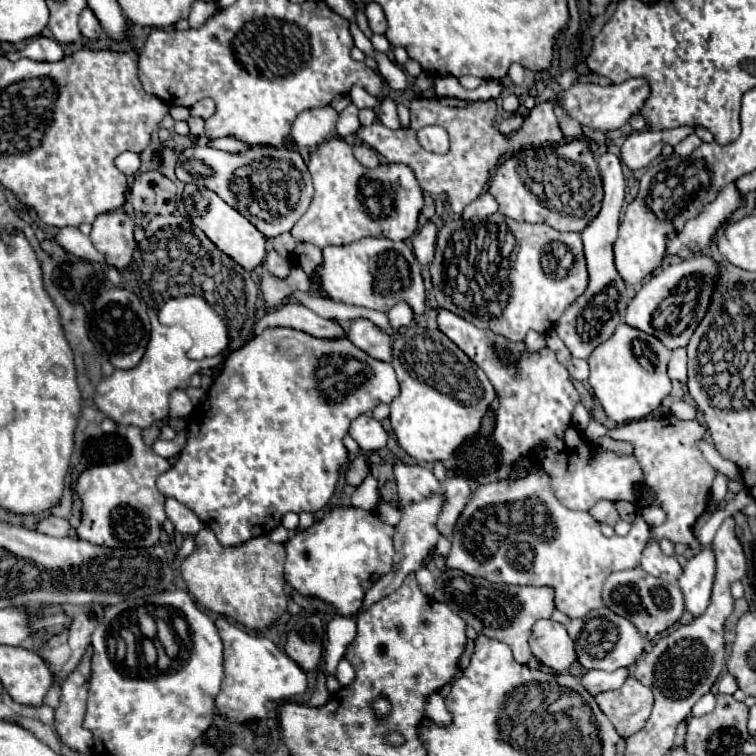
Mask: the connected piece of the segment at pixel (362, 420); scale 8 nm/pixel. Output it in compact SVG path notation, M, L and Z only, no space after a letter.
M360 415L358 419L354 419L350 425L350 435L366 453L380 451L388 443L388 431L370 415Z

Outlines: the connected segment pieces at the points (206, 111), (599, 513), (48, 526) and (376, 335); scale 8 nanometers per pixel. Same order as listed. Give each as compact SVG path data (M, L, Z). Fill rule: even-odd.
M202 99L202 101L198 101L198 103L194 103L192 107L190 107L190 113L194 115L194 117L202 117L202 119L208 119L210 115L214 115L214 109L216 109L216 103L212 101L212 99Z
M600 501L600 503L596 503L596 505L590 509L590 515L592 515L598 523L608 523L608 525L614 525L614 523L620 519L616 507L614 507L610 501Z
M50 515L38 525L38 531L46 533L46 535L52 535L52 537L68 537L72 533L72 525L66 519Z
M354 319L352 327L348 331L348 339L362 351L366 351L370 357L378 361L390 361L392 359L392 339L386 331L376 327L368 319Z

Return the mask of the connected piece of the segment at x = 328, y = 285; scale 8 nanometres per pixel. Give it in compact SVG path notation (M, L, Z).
M366 237L350 245L326 247L324 263L318 269L322 279L318 289L326 291L334 301L342 301L346 305L368 307L386 313L394 307L394 303L406 301L414 315L422 315L426 311L426 289L422 281L422 269L418 269L418 261L410 247L402 241L390 241L384 237Z

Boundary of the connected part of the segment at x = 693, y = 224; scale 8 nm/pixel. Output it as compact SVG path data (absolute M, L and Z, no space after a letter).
M736 183L722 187L722 191L718 191L718 199L714 199L714 203L706 203L706 207L694 219L690 219L682 227L682 231L674 235L674 239L670 239L670 243L666 245L666 257L676 255L680 259L686 259L692 253L706 249L716 229L724 225L738 207L742 207L742 201L744 197L740 195Z

